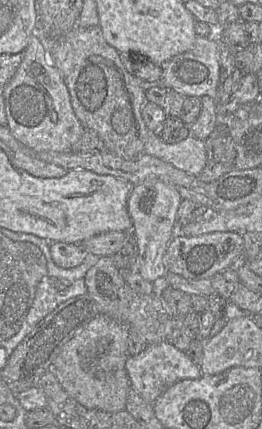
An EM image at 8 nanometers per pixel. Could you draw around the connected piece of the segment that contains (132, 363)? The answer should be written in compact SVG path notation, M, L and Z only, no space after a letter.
M167 341L152 345L148 344L141 353L129 356L125 368L131 389L149 403L154 403L173 384L185 379L198 379L203 375L200 367L185 352L180 351Z

